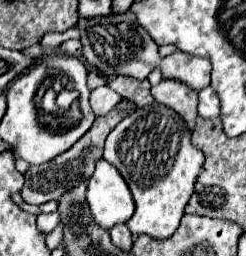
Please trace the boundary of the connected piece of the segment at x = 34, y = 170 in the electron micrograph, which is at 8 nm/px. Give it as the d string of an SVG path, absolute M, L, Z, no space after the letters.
M123 98L109 114L99 116L99 118L93 122L93 126L91 126L69 150L65 150L65 152L59 154L55 160L47 162L47 164L43 164L43 166L29 166L29 170L25 172L25 186L23 186L23 192L21 192L23 200L29 202L29 204L37 204L37 206L39 206L39 204L45 204L45 202L49 202L49 200L61 198L67 190L75 188L75 184L87 180L87 178L93 174L95 164L103 158L103 144L105 144L107 134L109 134L127 114L135 112L135 108L137 108L137 106L135 106L131 100Z

